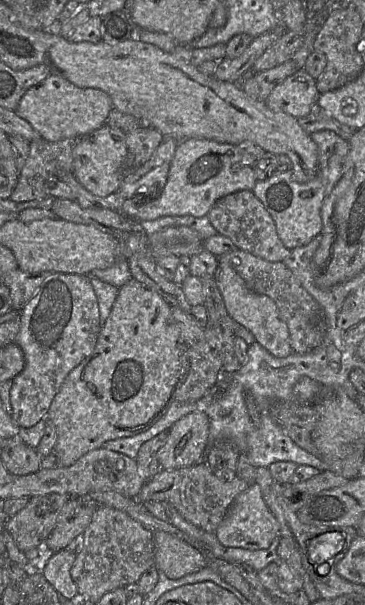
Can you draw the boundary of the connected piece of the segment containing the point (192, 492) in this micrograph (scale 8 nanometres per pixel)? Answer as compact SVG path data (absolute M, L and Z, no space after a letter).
M200 461L177 470L160 470L151 480L145 482L135 499L143 504L149 501L167 502L186 521L206 532L215 533L235 498L248 487L249 484L239 477L222 480L212 472L206 461Z

